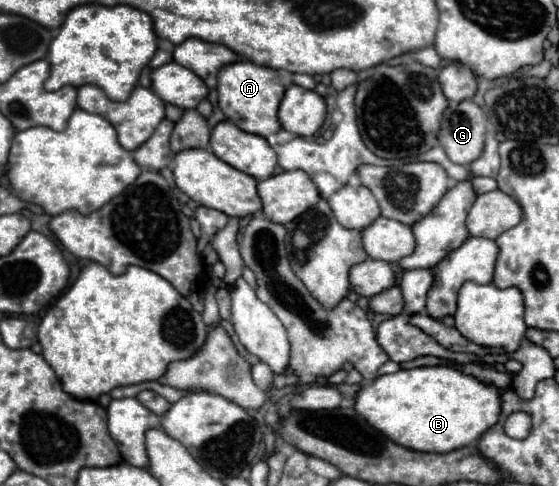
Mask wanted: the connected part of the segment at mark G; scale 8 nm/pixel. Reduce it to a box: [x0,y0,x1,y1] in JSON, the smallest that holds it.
[438,102,488,166]

